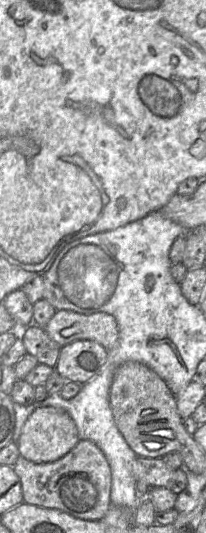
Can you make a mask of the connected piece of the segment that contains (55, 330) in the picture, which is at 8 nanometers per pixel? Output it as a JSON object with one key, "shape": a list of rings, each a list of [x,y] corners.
{"shape":[[[56,310],[44,329],[60,347],[76,340],[92,340],[109,351],[119,338],[117,321],[106,312],[82,314]]]}

